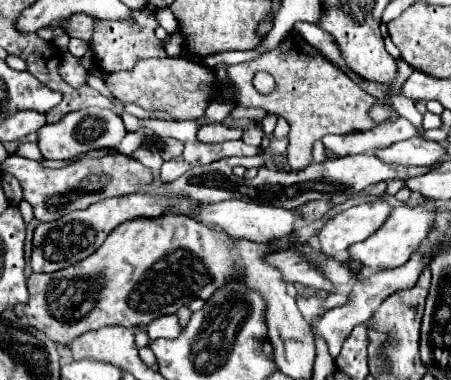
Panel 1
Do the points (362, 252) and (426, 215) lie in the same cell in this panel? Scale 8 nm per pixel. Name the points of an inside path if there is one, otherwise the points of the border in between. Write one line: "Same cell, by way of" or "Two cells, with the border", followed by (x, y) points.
Same cell, by way of (405, 238)

